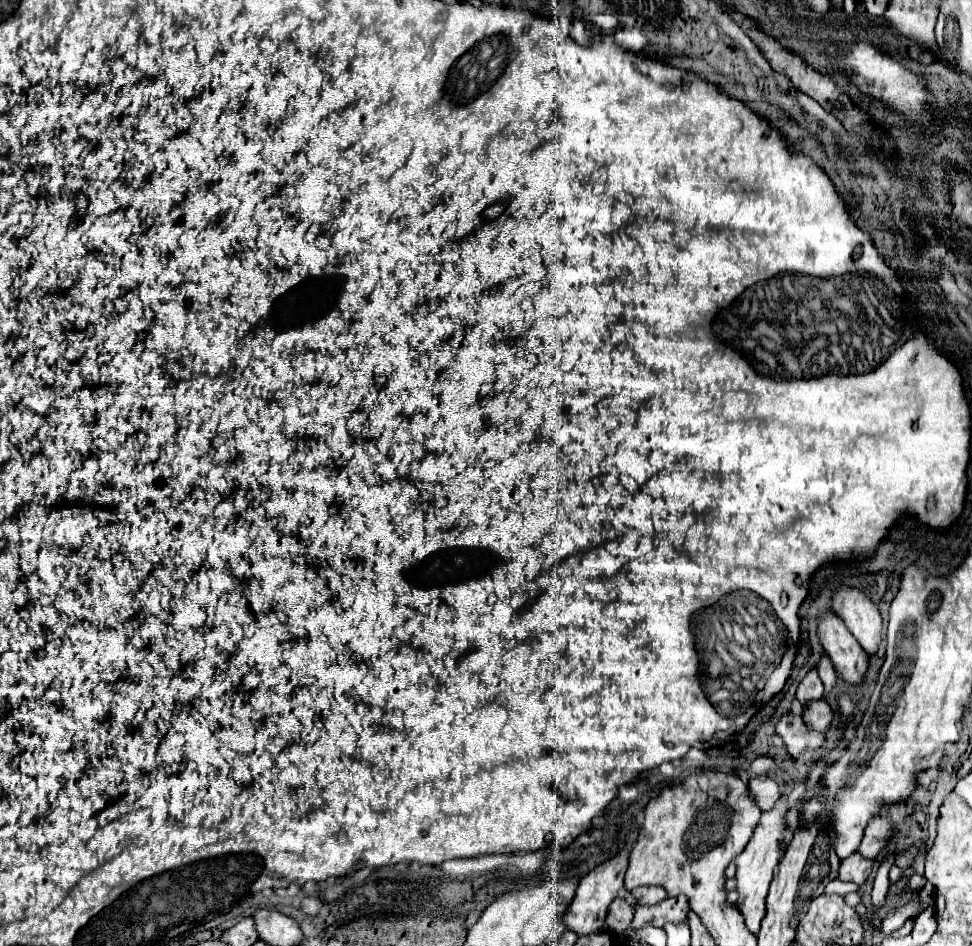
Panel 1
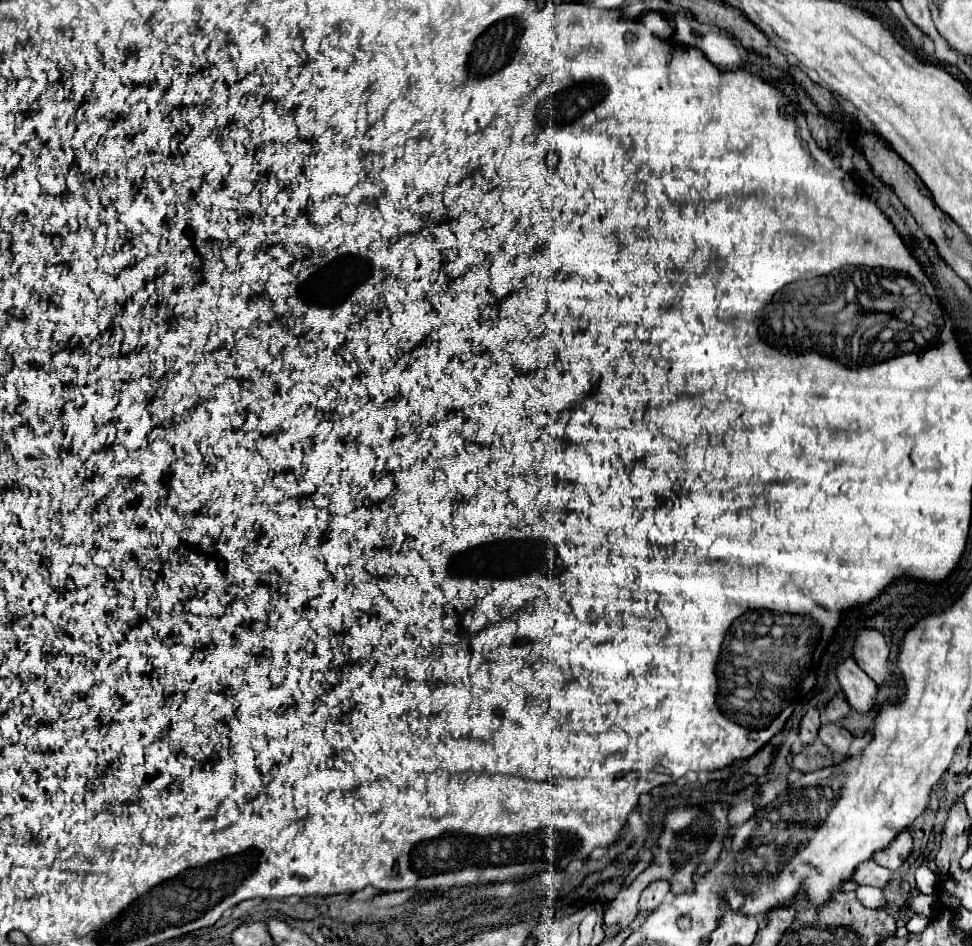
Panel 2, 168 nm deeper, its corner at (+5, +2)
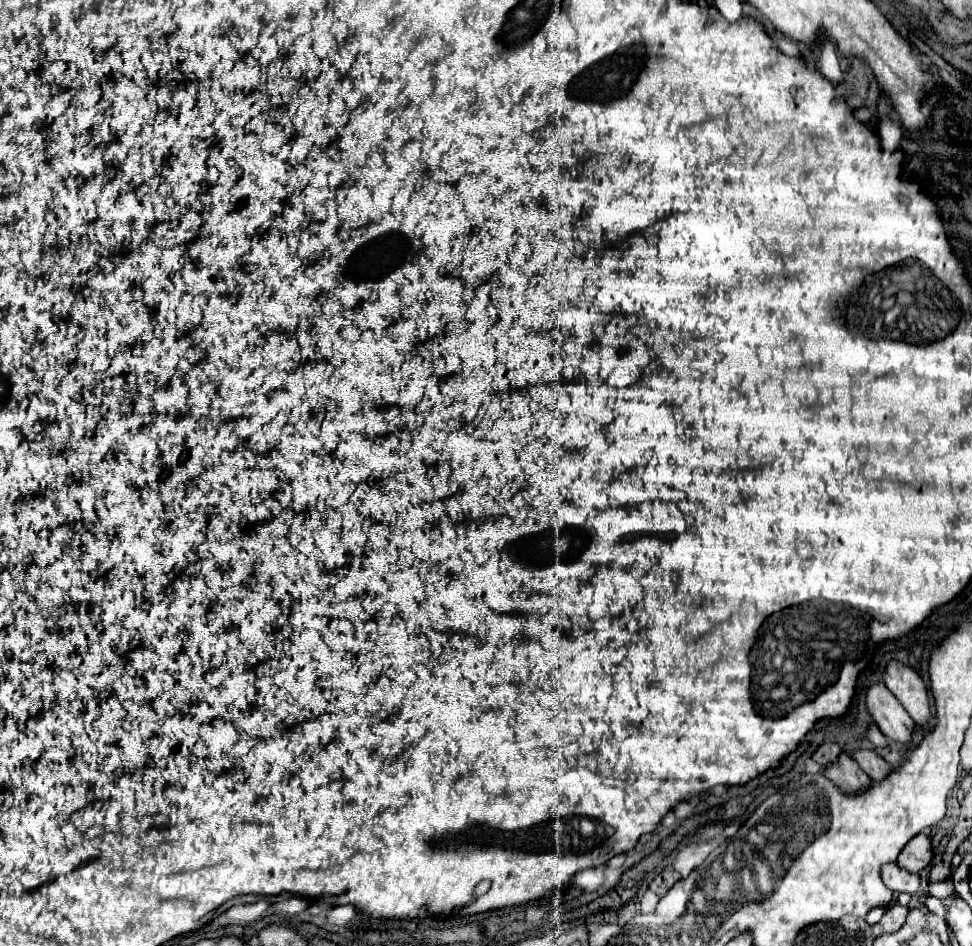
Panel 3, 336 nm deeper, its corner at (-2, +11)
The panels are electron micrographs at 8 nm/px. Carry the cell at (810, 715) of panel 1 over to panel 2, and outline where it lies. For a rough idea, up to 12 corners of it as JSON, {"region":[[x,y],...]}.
{"region":[[835,722],[821,724],[817,738],[849,754],[851,734]]}

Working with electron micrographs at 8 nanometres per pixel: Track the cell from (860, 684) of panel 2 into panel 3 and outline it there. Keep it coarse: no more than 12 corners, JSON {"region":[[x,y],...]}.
{"region":[[884,685],[866,691],[868,711],[888,739],[912,741],[914,721]]}

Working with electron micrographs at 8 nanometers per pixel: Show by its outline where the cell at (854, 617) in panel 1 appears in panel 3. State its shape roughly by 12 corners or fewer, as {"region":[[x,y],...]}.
{"region":[[892,661],[884,683],[916,725],[928,727],[930,701],[924,681]]}

